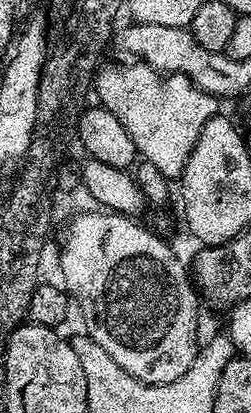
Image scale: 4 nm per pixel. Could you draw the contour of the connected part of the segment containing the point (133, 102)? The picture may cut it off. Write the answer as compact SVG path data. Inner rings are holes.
M124 61L128 63L116 63L113 67L104 67L96 75L96 95L99 106L104 107L118 121L122 121L122 129L130 133L130 141L134 141L139 158L145 163L154 165L169 181L179 180L184 174L184 166L202 133L208 119L214 118L218 113L217 96L203 91L188 82L185 75L165 74L156 71L147 63L139 61Z

